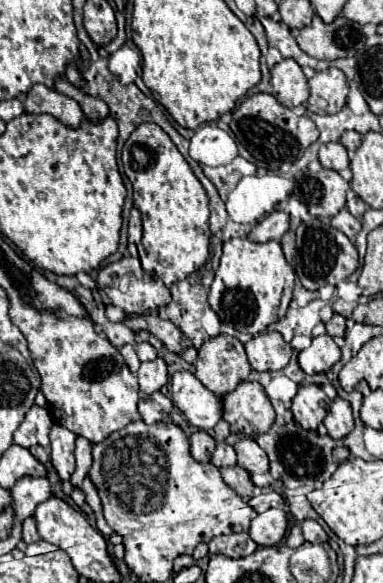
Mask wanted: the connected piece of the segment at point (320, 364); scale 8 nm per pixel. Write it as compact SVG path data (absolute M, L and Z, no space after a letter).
M331 335L315 337L313 343L299 353L299 365L307 375L327 373L341 359L341 349Z

